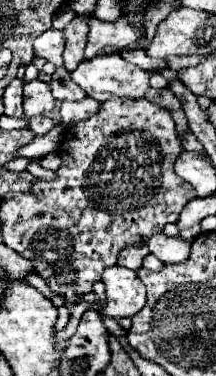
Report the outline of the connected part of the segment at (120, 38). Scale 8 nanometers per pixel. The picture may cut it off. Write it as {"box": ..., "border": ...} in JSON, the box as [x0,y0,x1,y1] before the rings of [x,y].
{"box":[86,17,140,59],"border":[[[90,17],[88,25],[90,25],[90,35],[88,35],[88,45],[86,45],[86,59],[96,57],[104,49],[110,49],[110,47],[124,49],[128,45],[134,45],[140,39],[138,31],[132,29],[126,17],[120,17],[114,23],[104,23],[96,17]]]}

